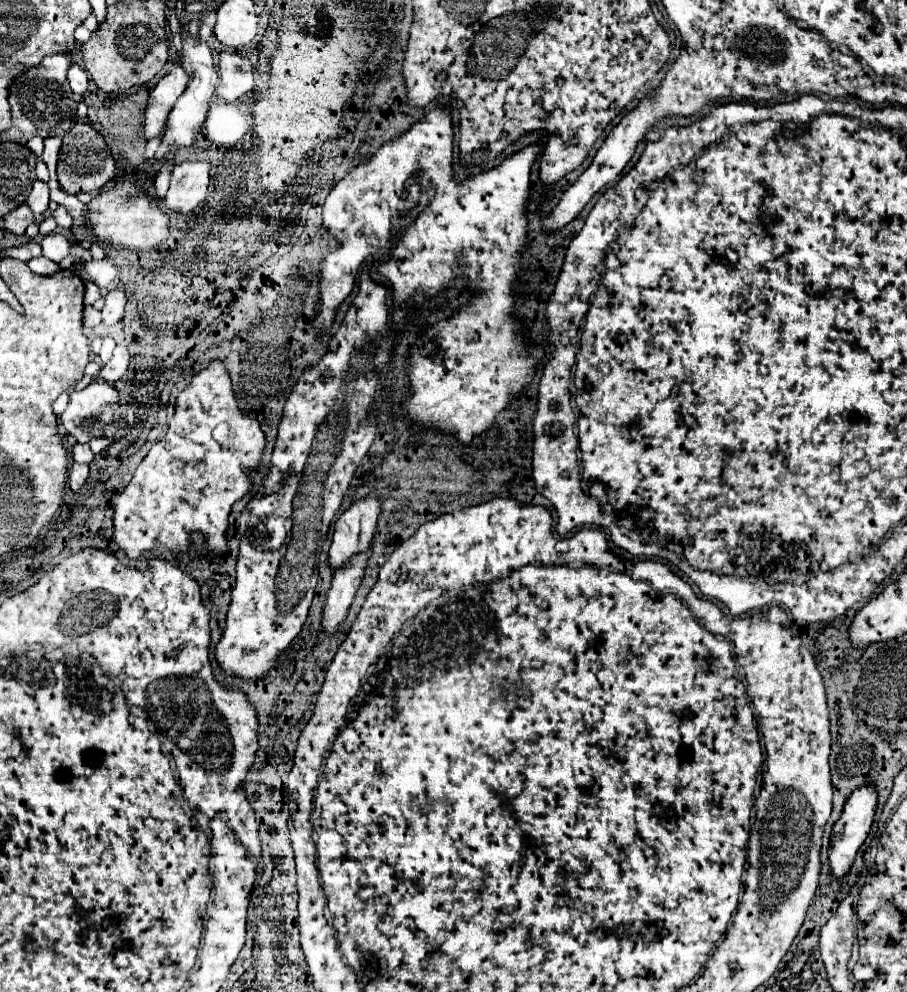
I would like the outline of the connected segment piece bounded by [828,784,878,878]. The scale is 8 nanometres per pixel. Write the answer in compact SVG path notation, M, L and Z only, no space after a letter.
M874 784L856 788L844 804L844 812L834 824L830 844L830 868L832 876L842 878L848 874L858 848L864 844L870 824L876 814L878 790Z

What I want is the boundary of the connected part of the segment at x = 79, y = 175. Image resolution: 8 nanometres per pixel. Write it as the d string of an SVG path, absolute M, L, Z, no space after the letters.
M74 124L72 130L62 138L58 154L58 184L68 194L94 192L110 182L116 174L116 160L106 148L104 138L90 124Z

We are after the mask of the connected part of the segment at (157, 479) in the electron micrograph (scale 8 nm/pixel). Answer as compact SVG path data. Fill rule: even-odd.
M214 360L202 372L198 372L192 384L177 397L175 414L171 420L164 442L156 442L136 468L130 484L116 500L114 508L114 540L126 552L128 558L140 560L144 550L154 546L164 546L174 552L184 552L190 548L188 536L196 530L206 536L208 550L214 554L226 554L226 528L232 504L248 494L252 480L242 468L258 468L264 450L264 432L260 424L246 418L236 404L230 376L224 362Z

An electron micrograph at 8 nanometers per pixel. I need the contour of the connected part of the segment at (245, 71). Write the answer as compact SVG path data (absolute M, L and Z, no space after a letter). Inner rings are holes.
M222 52L220 56L220 82L218 82L218 96L236 98L244 96L254 86L254 72L248 62L248 58L240 54L228 54Z

